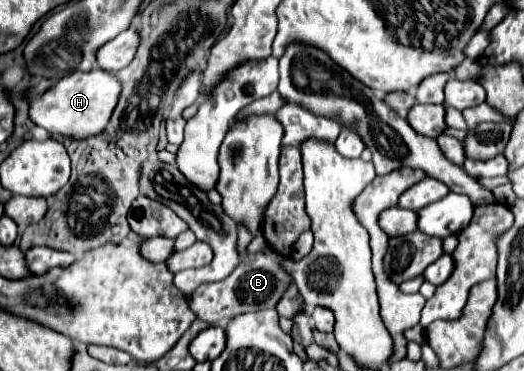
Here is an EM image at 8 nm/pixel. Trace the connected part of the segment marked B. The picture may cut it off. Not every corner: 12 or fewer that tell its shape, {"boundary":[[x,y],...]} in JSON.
{"boundary":[[266,244],[228,278],[202,284],[192,312],[222,326],[276,308],[292,276]]}

